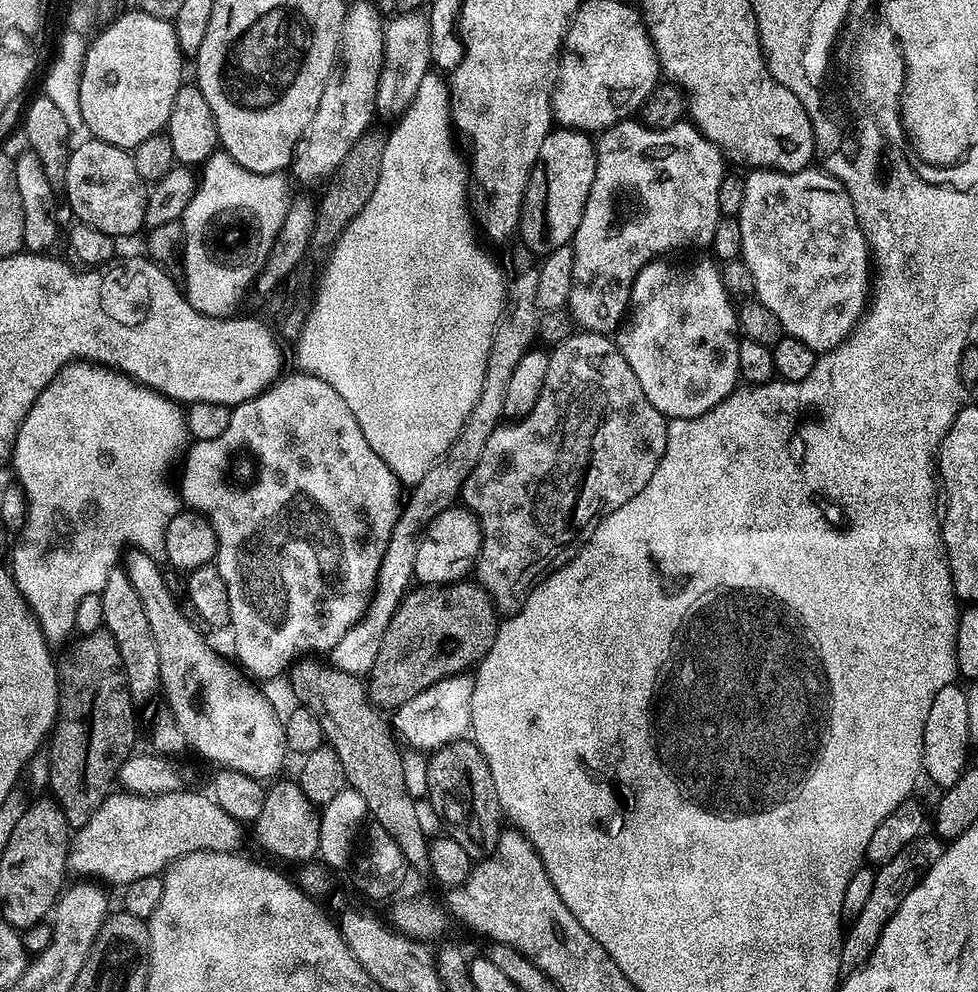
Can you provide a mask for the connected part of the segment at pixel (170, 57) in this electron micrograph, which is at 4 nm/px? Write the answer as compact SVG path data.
M134 10L118 17L113 24L106 24L91 37L84 55L82 78L78 86L78 106L82 106L82 122L88 127L91 139L135 150L139 144L146 142L146 138L167 129L174 98L185 79L186 57L180 52L171 20Z

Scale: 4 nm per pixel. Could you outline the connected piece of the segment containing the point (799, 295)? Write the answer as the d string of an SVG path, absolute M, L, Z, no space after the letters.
M809 166L803 172L777 172L771 168L749 171L750 174L744 176L746 198L742 198L742 210L738 219L742 226L742 259L754 274L755 299L760 300L778 317L778 322L782 322L787 335L798 338L798 342L806 342L810 350L823 354L847 340L866 311L866 301L870 296L870 272L868 276L870 249L868 239L862 234L860 223L854 214L854 202L850 202L850 194L846 194L842 182L835 180L828 172L823 170L815 172L814 169L815 167Z

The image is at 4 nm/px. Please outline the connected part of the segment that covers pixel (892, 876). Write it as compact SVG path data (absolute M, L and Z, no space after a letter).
M921 834L915 836L906 846L902 846L902 850L898 850L898 854L893 860L887 860L886 863L875 869L876 877L870 898L867 899L866 906L862 907L861 912L850 920L843 933L844 941L840 955L841 973L853 972L854 969L860 968L868 961L886 922L895 914L898 906L902 906L902 898L906 898L906 894L910 894L910 890L914 890L920 877L928 871L929 866L943 854L944 850L945 845L939 836Z

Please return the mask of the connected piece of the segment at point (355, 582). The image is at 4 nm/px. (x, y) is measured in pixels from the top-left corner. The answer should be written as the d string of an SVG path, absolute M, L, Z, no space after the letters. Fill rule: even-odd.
M293 370L289 376L281 375L264 392L235 405L226 431L218 434L218 438L198 440L191 446L193 448L187 449L188 457L184 460L184 473L180 476L178 495L191 511L208 517L216 531L218 550L214 563L222 574L222 582L226 582L226 594L230 594L230 629L232 628L232 640L236 643L236 654L241 660L239 663L249 673L252 671L253 677L261 676L264 680L272 680L279 672L287 673L292 662L305 654L331 653L333 646L343 638L349 626L359 620L366 610L368 599L376 586L378 566L382 554L386 553L391 531L394 530L402 507L402 485L394 470L390 470L390 466L386 466L386 462L382 462L382 458L378 458L378 454L370 450L370 442L366 442L366 434L362 434L362 426L358 426L358 418L354 418L342 394L338 394L338 390L330 386L330 382L299 370ZM252 475L256 477L249 488L236 488L236 484L243 482L244 476Z

